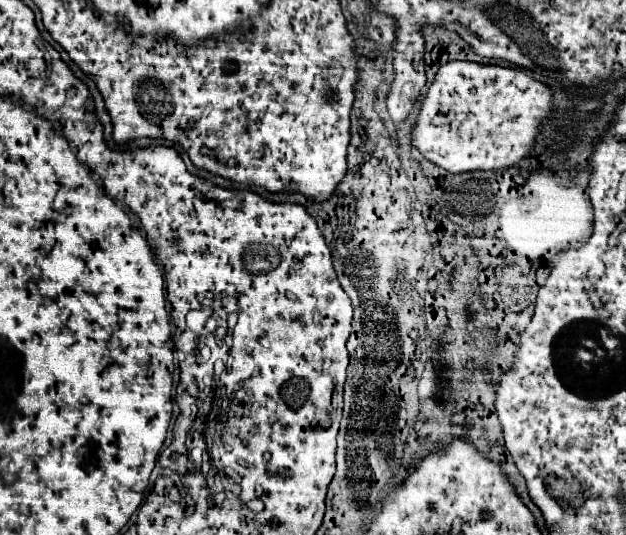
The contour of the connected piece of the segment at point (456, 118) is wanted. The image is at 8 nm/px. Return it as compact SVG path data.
M451 61L439 67L423 103L415 127L411 129L411 145L431 163L449 171L491 171L517 165L529 155L537 129L551 109L551 91L547 85L531 79L519 69L499 65L479 65L471 61Z

